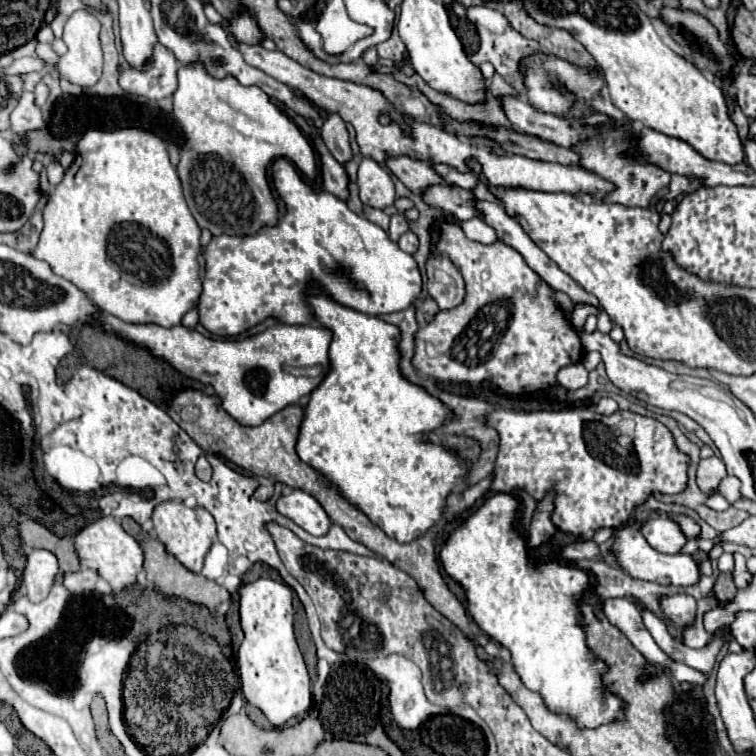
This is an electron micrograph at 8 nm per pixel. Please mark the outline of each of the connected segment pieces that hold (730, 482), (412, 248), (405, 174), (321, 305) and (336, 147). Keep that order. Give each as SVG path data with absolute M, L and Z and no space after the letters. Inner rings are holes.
M725 477L725 479L719 483L717 491L719 491L729 503L735 503L735 501L741 497L741 495L739 495L739 487L741 487L741 483L739 483L737 477Z
M407 231L407 233L403 233L401 237L399 237L399 247L403 249L403 251L407 251L407 253L415 253L417 251L417 247L419 247L419 241L417 241L417 235L413 233L413 231Z
M391 157L387 159L387 167L395 173L395 177L415 195L423 195L431 185L449 185L427 165L425 161L411 159L411 157Z
M321 285L307 287L305 303L311 307L313 319L329 329L333 339L329 347L329 373L309 395L303 409L297 455L315 471L323 473L337 487L339 495L363 511L385 535L395 537L399 543L409 543L441 523L447 511L447 495L459 483L459 477L467 477L471 471L471 465L463 465L463 459L457 457L459 453L455 449L427 441L431 431L453 419L453 411L441 399L429 395L421 385L407 381L401 373L399 327L337 303Z
M329 113L321 127L323 141L331 155L339 161L345 163L351 159L351 147L349 147L349 133L345 129L345 121L339 117L339 113Z

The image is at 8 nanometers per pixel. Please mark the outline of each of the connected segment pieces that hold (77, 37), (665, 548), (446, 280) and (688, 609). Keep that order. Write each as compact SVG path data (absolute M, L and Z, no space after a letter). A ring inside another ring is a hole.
M81 9L75 11L65 29L63 29L63 41L67 45L67 53L59 57L59 61L55 63L55 69L61 73L61 77L69 79L71 83L77 83L81 87L89 87L93 83L97 83L97 79L101 77L101 65L103 65L103 51L101 51L101 41L99 41L99 19L89 11L89 9Z
M655 517L655 519L647 521L645 527L641 529L641 533L653 549L667 553L667 555L679 553L683 549L683 545L687 543L687 537L681 531L681 527L667 517Z
M433 255L427 261L427 291L437 301L441 311L455 309L465 299L465 283L459 269L443 255Z
M673 595L673 597L665 597L661 601L661 607L665 611L665 615L679 623L679 625L691 625L693 617L695 617L695 599L689 595Z

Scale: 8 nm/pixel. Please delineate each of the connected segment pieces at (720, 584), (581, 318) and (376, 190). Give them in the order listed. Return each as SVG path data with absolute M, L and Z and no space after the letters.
M729 571L729 573L721 573L719 575L719 579L717 579L717 583L715 583L715 595L719 597L719 601L729 601L729 599L733 599L735 597L735 593L737 593L737 587L735 587L735 583L733 583L733 571Z
M575 305L575 311L571 313L573 325L577 329L581 329L583 323L585 323L585 319L587 319L587 315L591 315L591 313L597 313L597 309L595 307L589 307L589 305Z
M363 157L357 171L357 187L363 205L385 209L395 201L395 187L383 165Z

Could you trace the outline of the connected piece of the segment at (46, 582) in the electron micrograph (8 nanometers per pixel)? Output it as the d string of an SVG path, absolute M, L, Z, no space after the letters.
M35 549L27 555L27 567L23 571L23 583L27 585L27 597L31 601L43 601L51 591L51 585L61 575L57 557L51 551Z

